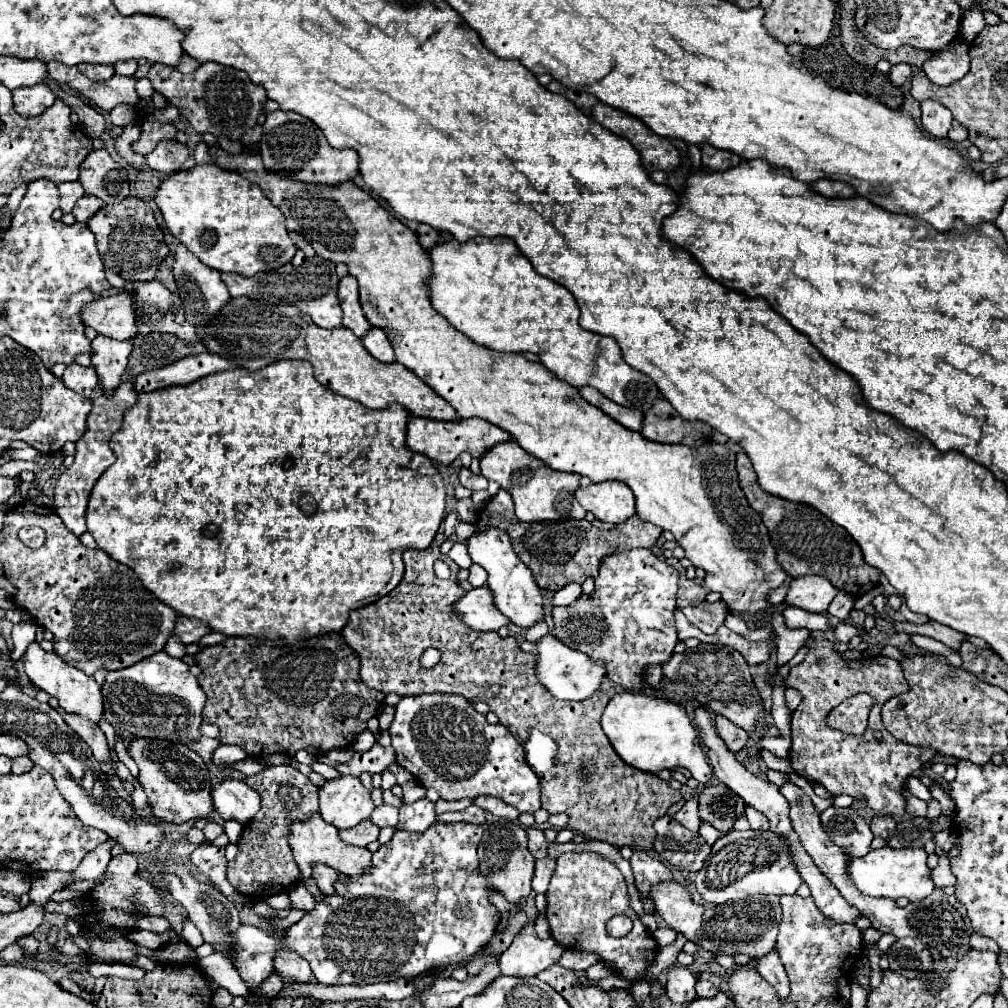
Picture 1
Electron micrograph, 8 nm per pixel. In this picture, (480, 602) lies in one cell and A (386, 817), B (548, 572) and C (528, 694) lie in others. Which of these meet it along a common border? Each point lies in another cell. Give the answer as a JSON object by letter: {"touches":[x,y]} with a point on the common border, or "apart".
{"A":"apart","B":"apart","C":{"touches":[463,622]}}

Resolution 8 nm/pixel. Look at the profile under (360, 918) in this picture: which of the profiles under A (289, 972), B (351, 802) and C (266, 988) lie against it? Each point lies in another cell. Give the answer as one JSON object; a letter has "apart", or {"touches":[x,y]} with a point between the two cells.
{"A":{"touches":[298,954]},"B":"apart","C":{"touches":[260,983]}}

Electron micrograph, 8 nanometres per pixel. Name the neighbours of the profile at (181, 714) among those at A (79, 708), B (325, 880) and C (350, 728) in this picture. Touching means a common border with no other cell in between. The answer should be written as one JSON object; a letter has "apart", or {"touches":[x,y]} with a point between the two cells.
{"A":{"touches":[102,701]},"B":"apart","C":{"touches":[205,698]}}

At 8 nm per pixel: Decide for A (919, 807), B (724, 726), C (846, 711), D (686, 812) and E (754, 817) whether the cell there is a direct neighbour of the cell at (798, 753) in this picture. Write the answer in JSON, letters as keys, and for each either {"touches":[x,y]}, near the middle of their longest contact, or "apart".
{"A":{"touches":[906,803]},"B":"apart","C":{"touches":[845,700]},"D":"apart","E":"apart"}

